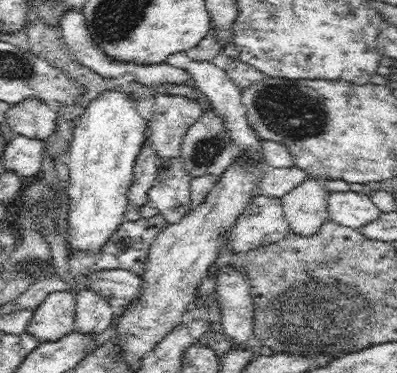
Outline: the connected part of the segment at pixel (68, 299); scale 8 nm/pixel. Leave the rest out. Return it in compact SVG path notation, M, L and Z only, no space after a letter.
M70 290L47 294L44 302L33 310L26 333L40 343L64 338L75 330L75 304L75 294Z

